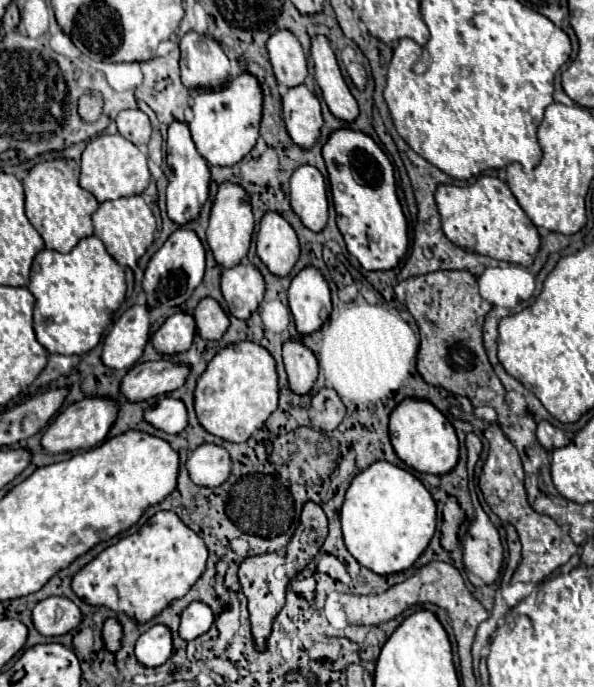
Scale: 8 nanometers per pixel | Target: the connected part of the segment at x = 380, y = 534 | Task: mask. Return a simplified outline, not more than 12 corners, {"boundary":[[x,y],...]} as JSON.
{"boundary":[[374,462],[352,480],[344,544],[378,576],[408,570],[436,530],[410,472]]}

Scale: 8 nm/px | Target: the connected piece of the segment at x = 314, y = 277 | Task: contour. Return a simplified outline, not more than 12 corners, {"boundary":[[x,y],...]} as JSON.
{"boundary":[[300,270],[288,302],[300,336],[320,330],[332,310],[322,272]]}

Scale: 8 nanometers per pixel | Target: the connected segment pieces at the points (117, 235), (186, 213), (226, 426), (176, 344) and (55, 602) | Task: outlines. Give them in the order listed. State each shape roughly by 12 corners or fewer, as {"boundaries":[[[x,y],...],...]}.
{"boundaries":[[[142,196],[108,200],[94,236],[130,270],[154,242],[156,218]],[[172,122],[168,218],[182,226],[208,200],[210,168],[190,130]],[[260,344],[220,350],[194,388],[202,428],[246,442],[278,408]],[[190,314],[170,316],[152,336],[160,354],[190,348],[196,322]],[[50,596],[32,610],[42,636],[60,636],[80,624],[78,606]]]}

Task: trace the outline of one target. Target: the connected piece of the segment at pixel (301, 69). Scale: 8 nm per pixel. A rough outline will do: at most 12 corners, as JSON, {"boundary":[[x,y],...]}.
{"boundary":[[292,34],[268,40],[272,72],[286,88],[304,84],[306,56]]}

